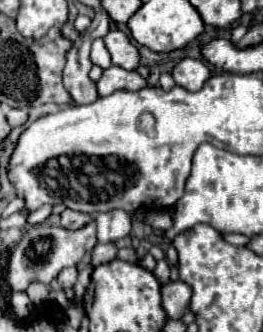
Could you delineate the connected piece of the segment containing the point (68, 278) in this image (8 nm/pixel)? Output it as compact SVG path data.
M66 267L66 269L62 269L60 275L58 275L58 285L60 285L62 289L70 289L70 287L74 287L76 277L78 277L76 267Z

